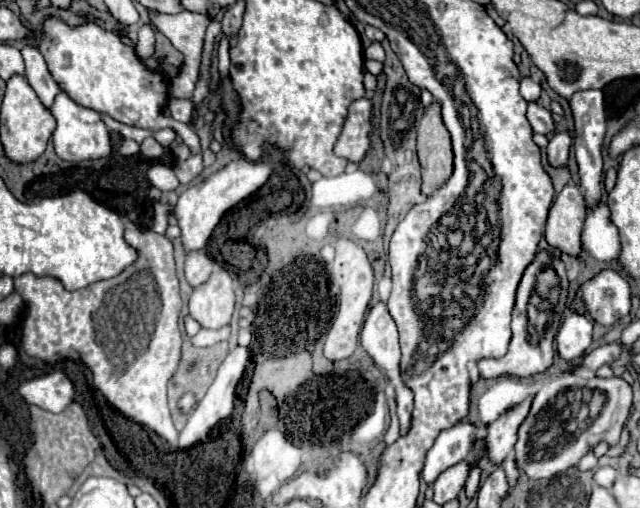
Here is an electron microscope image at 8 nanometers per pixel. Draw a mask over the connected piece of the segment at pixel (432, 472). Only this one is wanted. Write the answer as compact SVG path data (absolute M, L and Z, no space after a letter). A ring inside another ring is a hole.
M457 422L453 428L443 430L431 450L425 456L425 466L423 466L423 480L427 484L435 482L441 472L457 464L459 460L465 460L467 454L473 448L473 432L475 424L471 422Z

